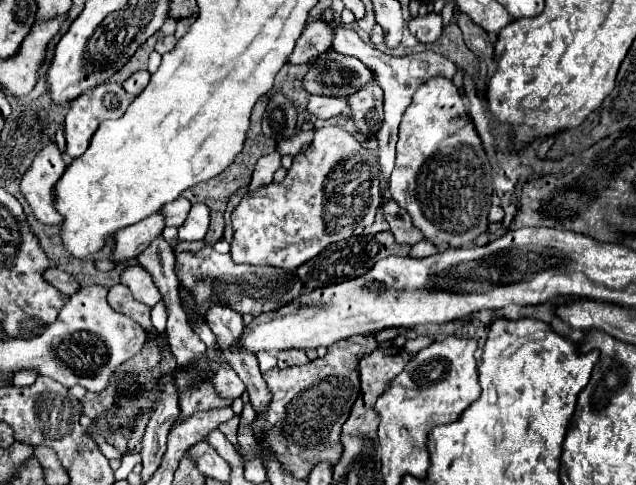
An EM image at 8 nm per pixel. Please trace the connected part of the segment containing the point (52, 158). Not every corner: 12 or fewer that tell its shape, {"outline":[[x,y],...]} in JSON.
{"outline":[[49,140],[23,174],[21,192],[35,218],[61,224],[53,186],[65,172]]}

